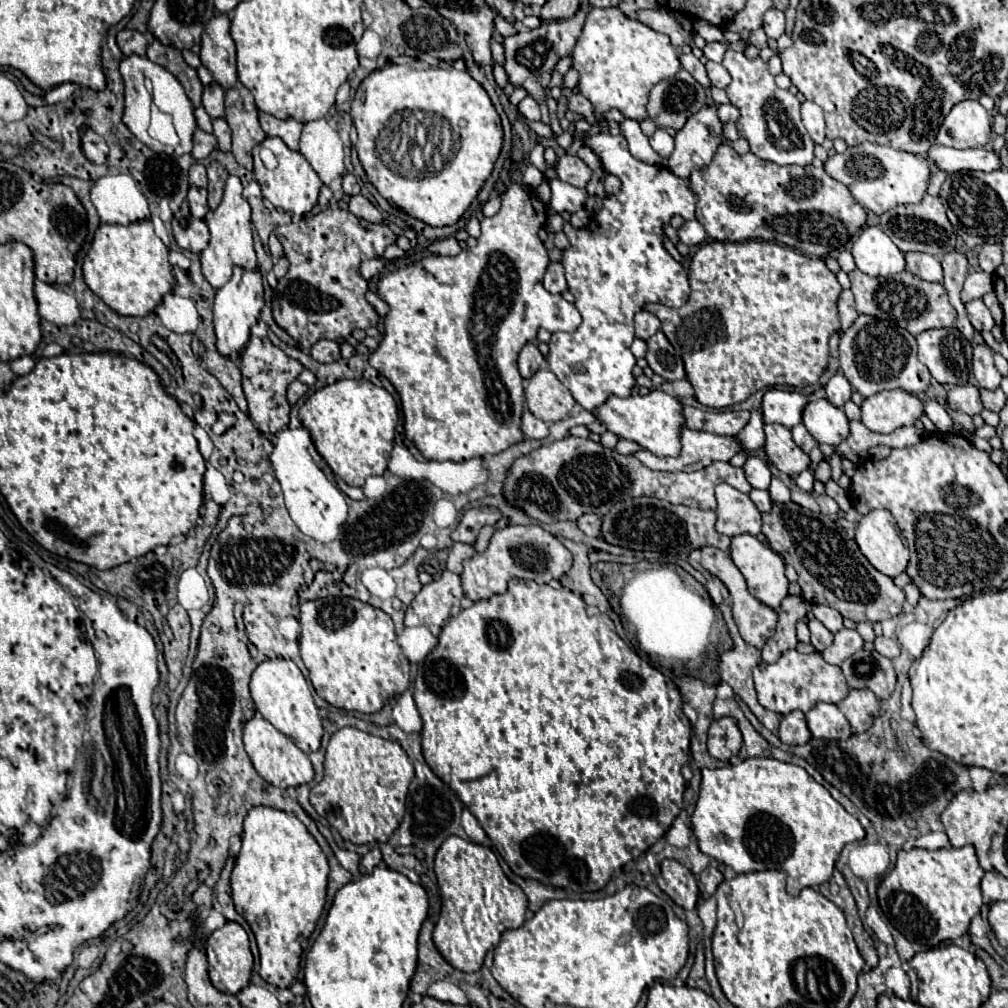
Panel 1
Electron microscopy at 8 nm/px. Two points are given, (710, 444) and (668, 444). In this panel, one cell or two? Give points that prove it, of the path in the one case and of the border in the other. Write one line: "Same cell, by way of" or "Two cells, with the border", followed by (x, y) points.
Two cells, with the border (646, 450), (650, 451), (650, 453), (653, 453), (654, 455), (657, 455), (658, 457), (677, 457), (681, 451), (680, 433), (682, 433), (683, 430)

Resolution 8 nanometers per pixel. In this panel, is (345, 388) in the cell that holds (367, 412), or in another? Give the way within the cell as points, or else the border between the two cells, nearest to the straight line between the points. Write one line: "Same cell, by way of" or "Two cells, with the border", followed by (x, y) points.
Same cell, by way of (357, 402)

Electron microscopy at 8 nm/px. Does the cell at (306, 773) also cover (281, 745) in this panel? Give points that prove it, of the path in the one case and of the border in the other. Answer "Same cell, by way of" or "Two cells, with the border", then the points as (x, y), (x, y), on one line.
Same cell, by way of (298, 756)

